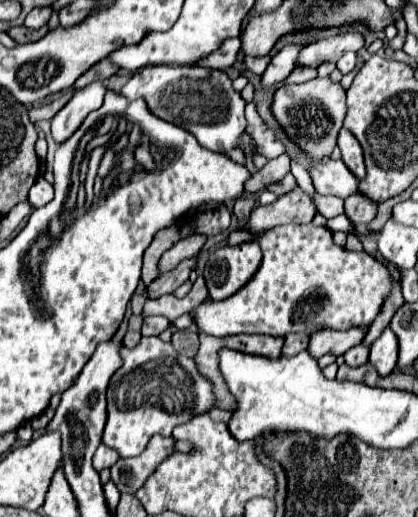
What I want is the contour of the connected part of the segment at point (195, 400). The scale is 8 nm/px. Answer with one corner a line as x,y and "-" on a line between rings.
143,337
135,349
121,349
123,367
111,377
107,389
107,425
103,431
103,445
115,449
119,457
137,457
147,447
149,439
159,433
169,437
173,427
187,423
199,413
213,409
211,383
197,371
193,359
179,355
171,343
163,343
159,337

